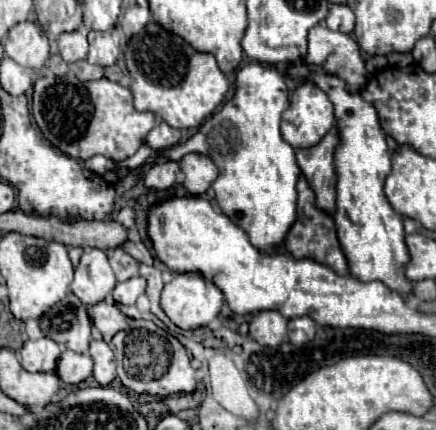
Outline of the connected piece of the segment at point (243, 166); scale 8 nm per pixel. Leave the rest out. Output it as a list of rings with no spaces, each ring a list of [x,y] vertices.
[[[250,62],[238,70],[236,92],[222,110],[214,114],[212,120],[206,120],[184,144],[176,144],[162,152],[170,160],[180,160],[182,154],[188,152],[208,154],[220,170],[220,176],[212,184],[218,206],[260,250],[278,246],[296,218],[296,184],[300,168],[294,160],[292,146],[286,144],[280,134],[280,116],[286,108],[288,88],[284,76],[274,66]]]

